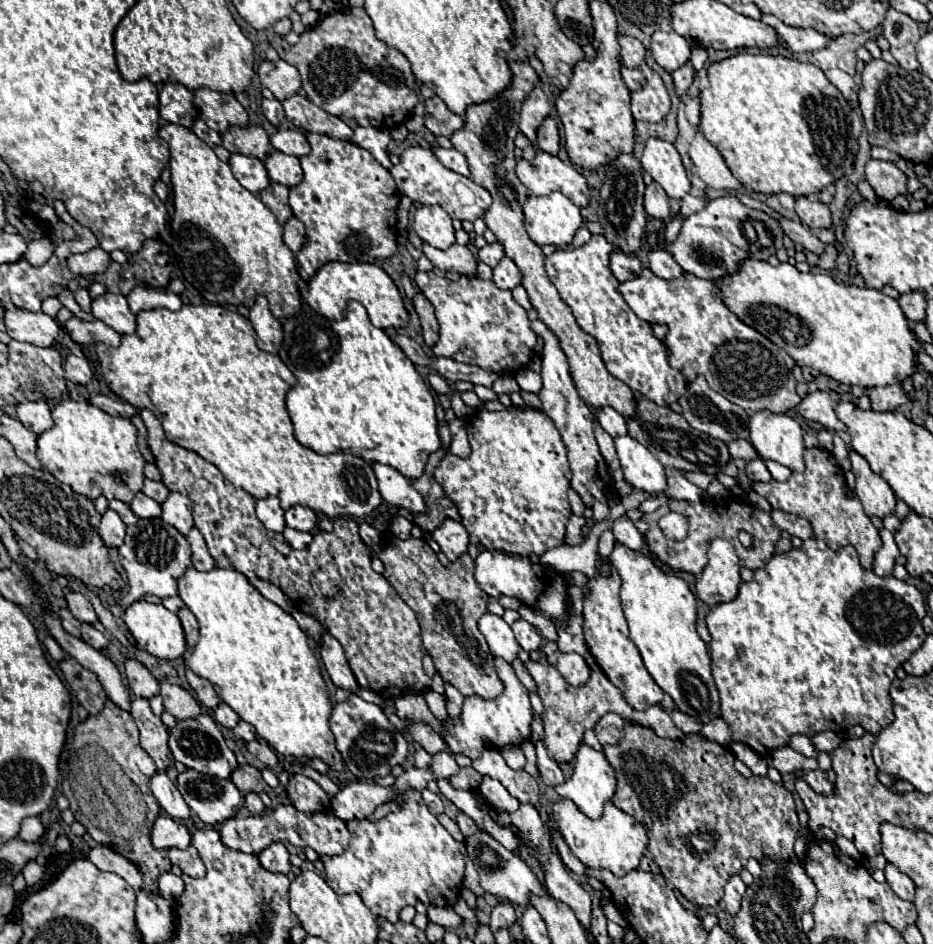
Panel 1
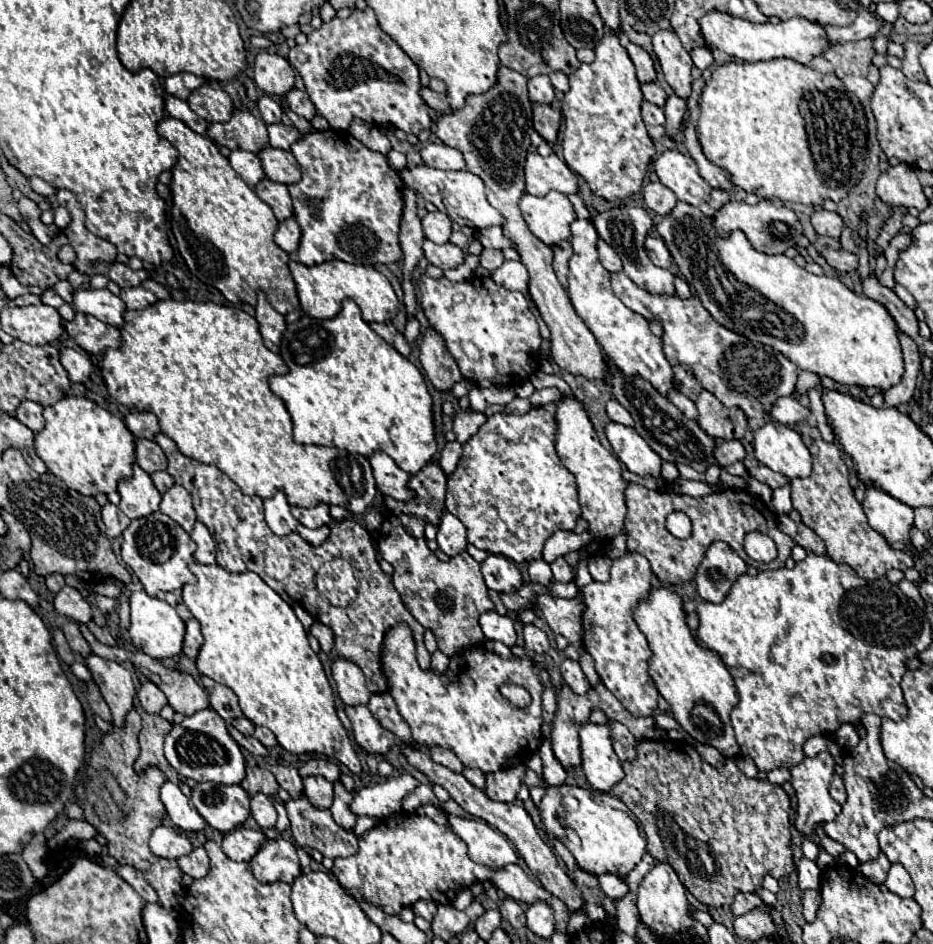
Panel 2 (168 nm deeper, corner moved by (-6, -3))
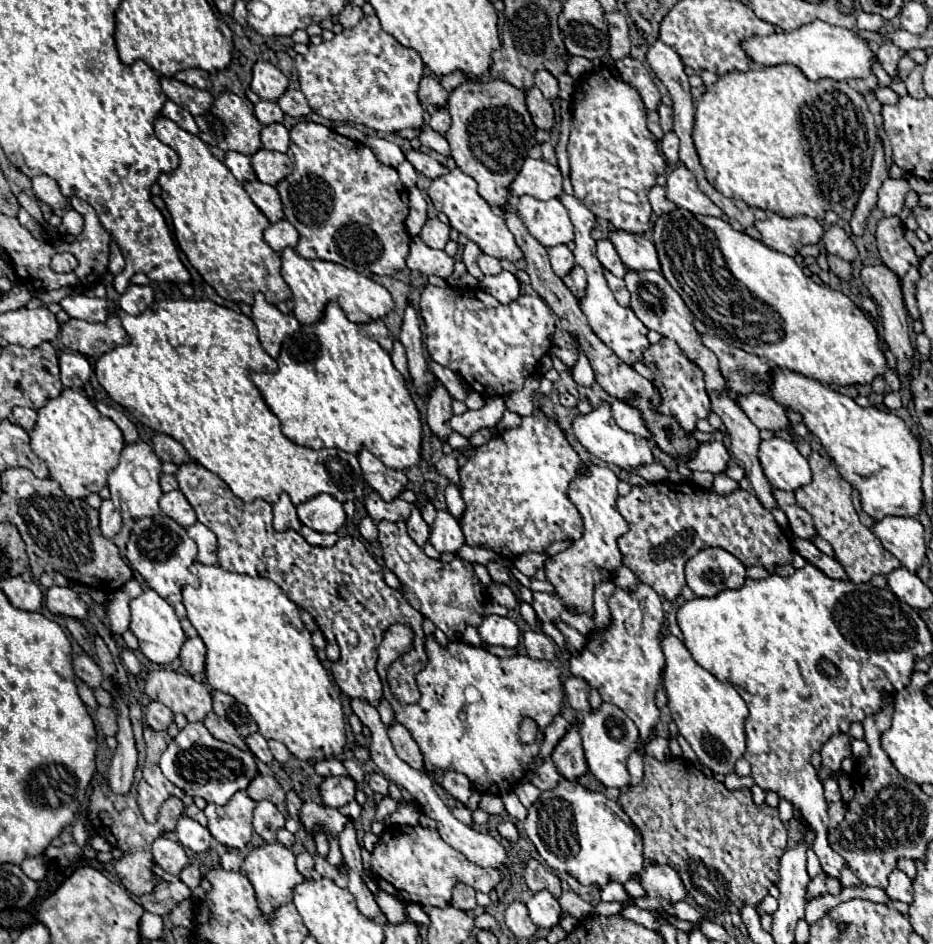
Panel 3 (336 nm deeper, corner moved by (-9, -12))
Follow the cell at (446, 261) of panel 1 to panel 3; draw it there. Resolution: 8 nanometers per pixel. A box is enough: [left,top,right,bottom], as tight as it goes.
[406,236,454,278]

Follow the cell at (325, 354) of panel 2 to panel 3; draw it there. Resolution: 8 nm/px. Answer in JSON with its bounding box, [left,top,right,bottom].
[252,302,422,470]

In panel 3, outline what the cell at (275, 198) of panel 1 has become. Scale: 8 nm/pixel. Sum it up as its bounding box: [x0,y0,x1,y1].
[244,180,286,222]

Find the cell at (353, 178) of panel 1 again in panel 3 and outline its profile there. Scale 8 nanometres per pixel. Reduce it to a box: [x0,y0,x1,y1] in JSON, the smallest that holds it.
[276,122,410,276]

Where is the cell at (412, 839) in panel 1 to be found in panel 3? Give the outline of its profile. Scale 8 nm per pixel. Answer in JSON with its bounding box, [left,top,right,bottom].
[372,826,504,908]

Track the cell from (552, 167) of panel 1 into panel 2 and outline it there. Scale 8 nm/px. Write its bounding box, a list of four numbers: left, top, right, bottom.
[525,153,579,197]

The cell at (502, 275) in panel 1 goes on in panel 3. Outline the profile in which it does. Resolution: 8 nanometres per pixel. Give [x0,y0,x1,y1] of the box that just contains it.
[482,270,520,304]

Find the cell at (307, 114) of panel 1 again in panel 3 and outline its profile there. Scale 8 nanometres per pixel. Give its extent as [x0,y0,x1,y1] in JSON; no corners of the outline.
[278,90,312,118]

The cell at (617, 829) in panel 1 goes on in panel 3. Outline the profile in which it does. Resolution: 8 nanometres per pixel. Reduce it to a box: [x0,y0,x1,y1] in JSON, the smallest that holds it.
[526,780,644,886]

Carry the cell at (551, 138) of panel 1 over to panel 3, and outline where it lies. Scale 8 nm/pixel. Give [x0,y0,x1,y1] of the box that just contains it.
[526,86,556,132]

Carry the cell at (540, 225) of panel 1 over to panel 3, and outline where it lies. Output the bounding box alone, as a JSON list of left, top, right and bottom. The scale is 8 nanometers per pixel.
[516,196,574,248]

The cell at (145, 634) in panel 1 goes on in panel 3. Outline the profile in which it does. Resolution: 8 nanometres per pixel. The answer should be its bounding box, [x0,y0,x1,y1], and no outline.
[130,590,186,664]

